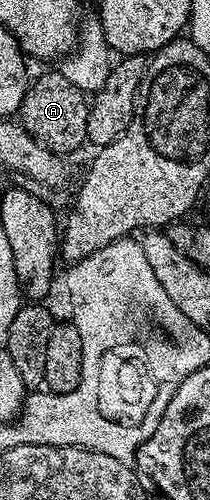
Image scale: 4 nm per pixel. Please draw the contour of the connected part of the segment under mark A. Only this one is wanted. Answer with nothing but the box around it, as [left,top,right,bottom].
[20,72,89,156]

